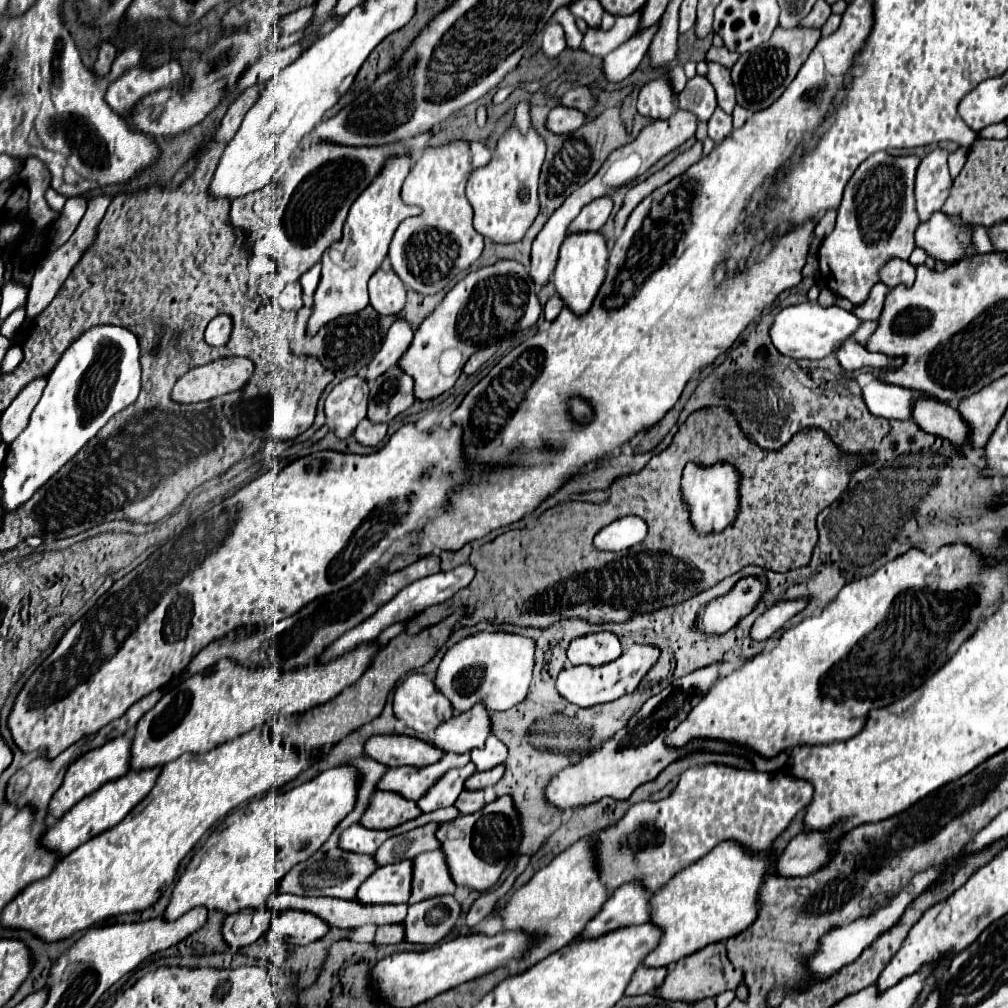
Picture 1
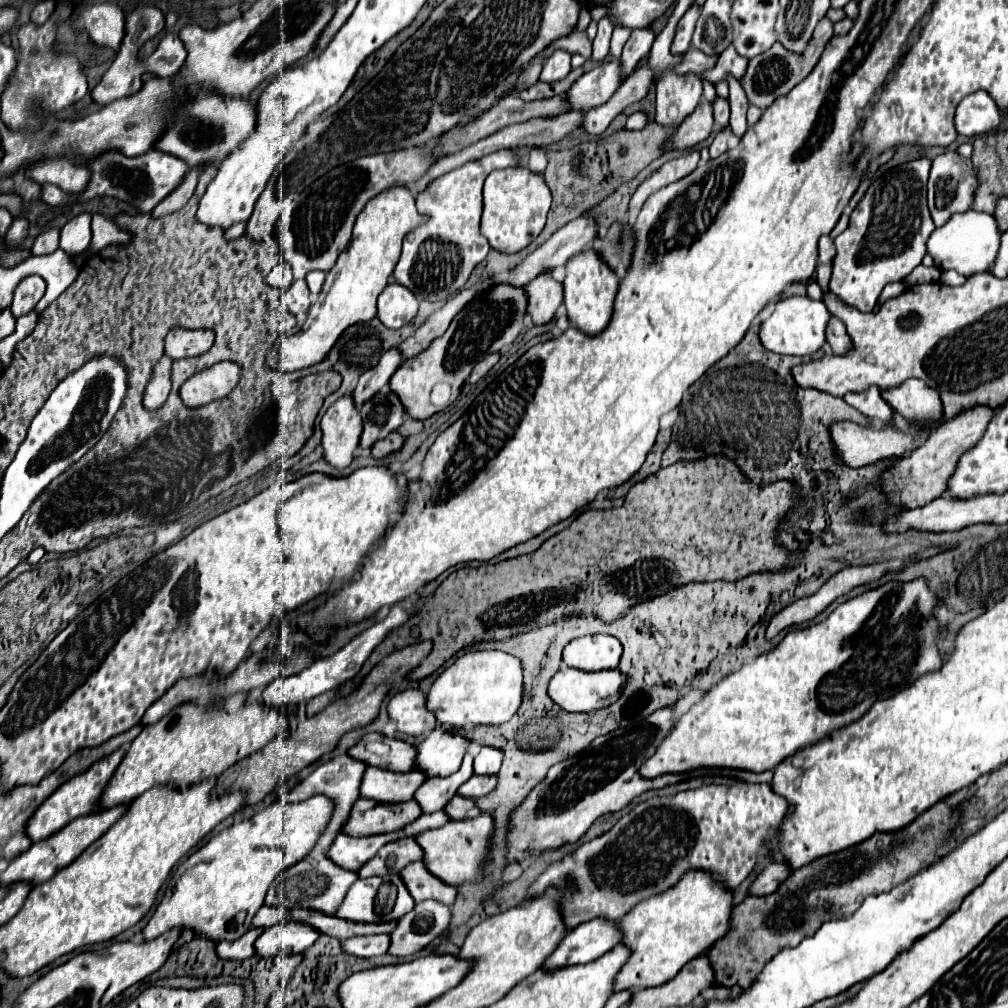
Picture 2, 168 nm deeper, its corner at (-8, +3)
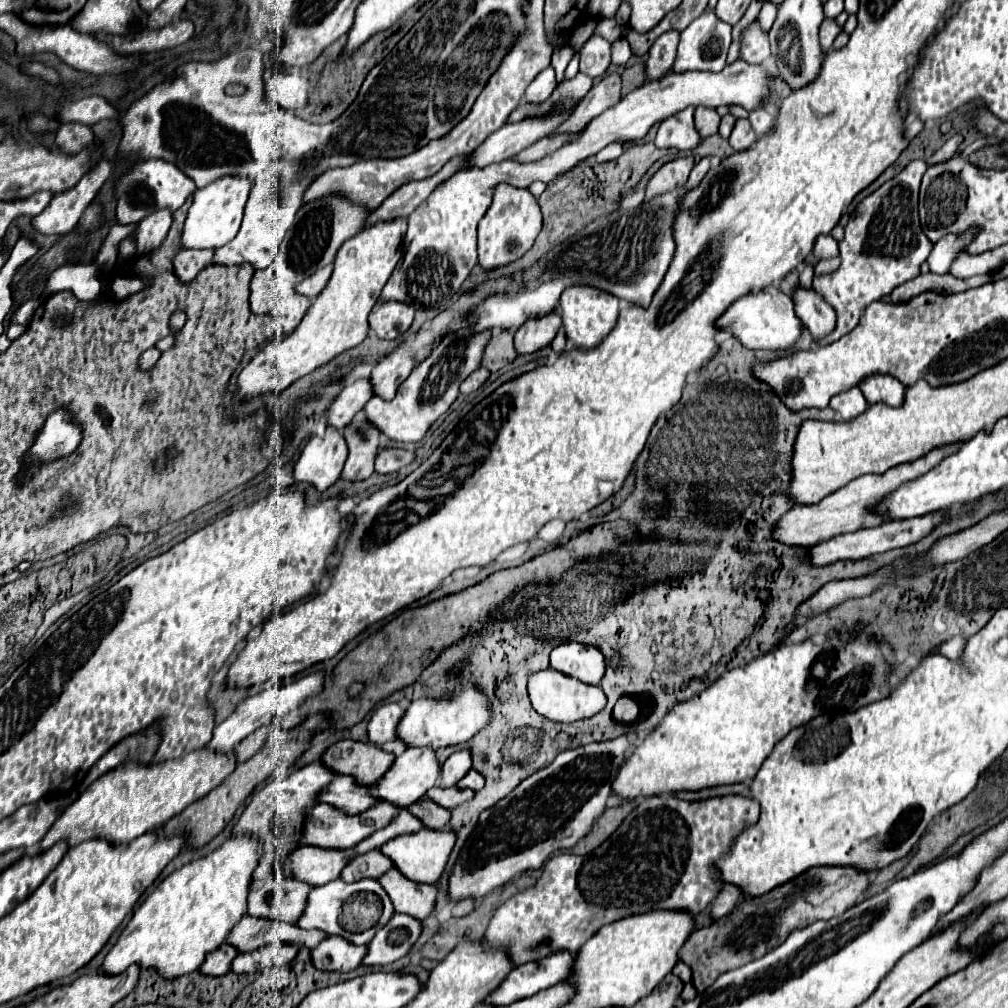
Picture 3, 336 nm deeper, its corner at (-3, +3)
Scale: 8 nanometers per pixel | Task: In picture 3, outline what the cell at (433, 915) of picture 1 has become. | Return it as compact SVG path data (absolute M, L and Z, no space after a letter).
M395 914L379 932L369 940L367 954L363 956L363 966L385 966L403 958L413 942L421 934L421 922L411 920L411 916Z

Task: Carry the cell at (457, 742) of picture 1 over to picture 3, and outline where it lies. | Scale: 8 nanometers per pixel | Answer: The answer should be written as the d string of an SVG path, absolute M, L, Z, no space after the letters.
M407 748L399 758L395 758L393 766L387 770L385 776L381 776L369 790L369 794L377 800L389 802L397 808L407 808L421 800L429 788L435 786L439 778L439 762L435 752L427 752L427 748Z

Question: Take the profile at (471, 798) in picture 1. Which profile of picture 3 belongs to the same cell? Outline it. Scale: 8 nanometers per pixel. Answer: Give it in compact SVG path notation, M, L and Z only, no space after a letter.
M419 800L419 804L413 804L407 810L413 812L415 818L419 816L419 820L423 822L423 826L427 826L429 830L443 830L443 828L447 828L447 818L451 814L449 810L439 808L431 800Z

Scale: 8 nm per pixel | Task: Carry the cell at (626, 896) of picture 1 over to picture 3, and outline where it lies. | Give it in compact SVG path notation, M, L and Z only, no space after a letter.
M557 952L547 960L539 960L535 964L523 964L511 970L507 980L503 980L503 984L499 984L483 1000L483 1004L509 1006L517 1000L537 994L543 988L551 988L559 984L559 980L565 980L571 974L573 960L575 956L571 956L569 952Z

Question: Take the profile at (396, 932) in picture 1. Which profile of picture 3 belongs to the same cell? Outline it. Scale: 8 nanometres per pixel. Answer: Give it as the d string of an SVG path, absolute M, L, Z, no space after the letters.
M327 936L311 950L311 958L313 966L321 972L351 972L359 966L363 952L365 946L347 944L339 936Z

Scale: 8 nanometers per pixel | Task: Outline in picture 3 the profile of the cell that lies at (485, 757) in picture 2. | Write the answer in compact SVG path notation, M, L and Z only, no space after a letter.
M471 770L463 780L457 782L457 788L471 788L471 790L481 790L483 788L483 776L479 776L479 772Z

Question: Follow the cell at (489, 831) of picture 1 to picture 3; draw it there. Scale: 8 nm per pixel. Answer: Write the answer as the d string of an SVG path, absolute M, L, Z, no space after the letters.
M423 828L415 834L407 836L397 836L395 840L389 840L379 848L383 856L387 856L393 866L409 880L423 882L423 884L435 884L447 864L447 858L455 846L455 834L451 830L441 830L441 832L431 832L429 828Z

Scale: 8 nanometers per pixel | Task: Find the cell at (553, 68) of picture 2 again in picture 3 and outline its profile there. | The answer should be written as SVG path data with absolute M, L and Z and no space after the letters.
M549 66L543 72L539 72L539 76L535 76L535 80L527 86L523 100L527 104L541 104L541 102L545 102L553 94L555 86L557 86L555 70Z

